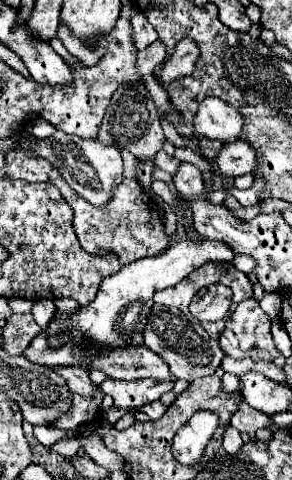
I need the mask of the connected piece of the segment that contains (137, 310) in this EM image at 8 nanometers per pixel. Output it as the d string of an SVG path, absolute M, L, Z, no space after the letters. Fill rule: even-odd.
M185 239L177 241L173 247L165 249L161 255L137 259L125 267L121 267L115 275L109 275L103 283L101 289L97 291L97 297L93 303L83 305L75 317L57 317L49 323L47 331L41 333L41 337L35 337L35 341L29 345L25 351L25 357L37 365L73 365L71 357L75 355L75 349L69 349L69 345L53 351L47 347L47 337L49 333L61 333L67 331L69 327L77 325L83 333L87 343L101 343L109 347L121 347L121 345L141 345L143 343L143 329L147 323L147 315L153 307L153 295L159 289L177 285L183 277L187 277L191 271L201 267L203 263L221 263L221 261L233 261L235 251L221 241L211 241L211 239Z

